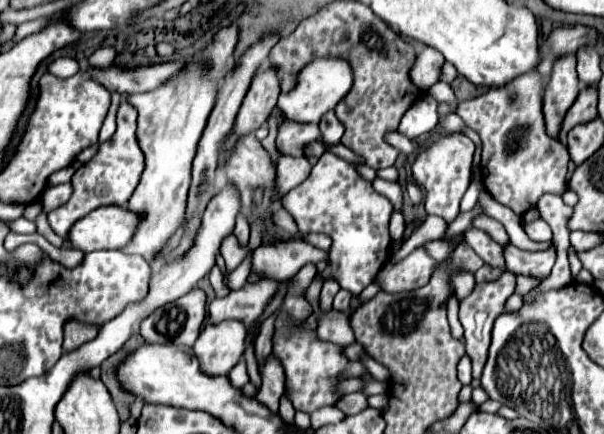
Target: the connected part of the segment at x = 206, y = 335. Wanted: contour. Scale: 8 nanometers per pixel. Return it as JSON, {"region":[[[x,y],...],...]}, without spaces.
{"region":[[[238,320],[206,324],[194,344],[194,354],[200,358],[204,372],[228,374],[246,350],[248,328]]]}

